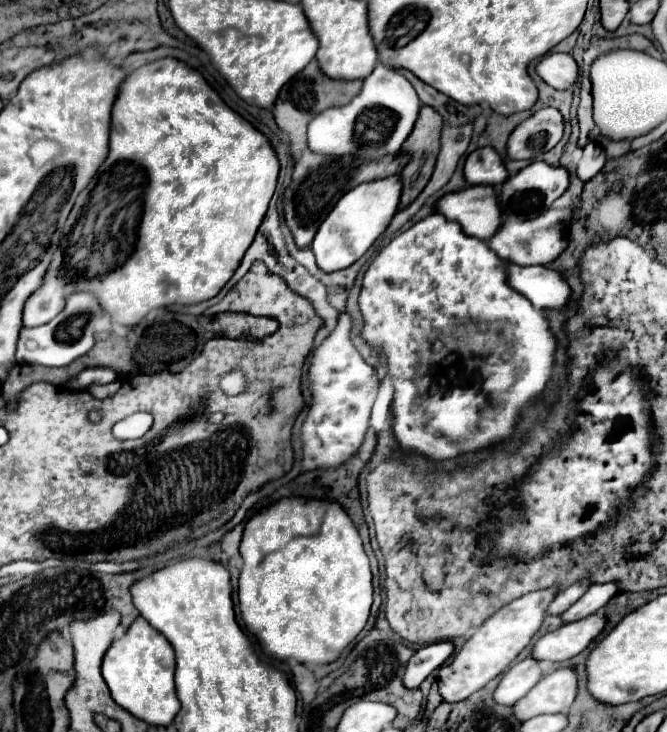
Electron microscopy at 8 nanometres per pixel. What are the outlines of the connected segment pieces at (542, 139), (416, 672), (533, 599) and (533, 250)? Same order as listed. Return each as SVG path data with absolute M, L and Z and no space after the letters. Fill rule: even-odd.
M541 108L511 132L507 140L507 156L511 160L533 160L561 140L563 128L559 110Z
M435 642L429 646L419 648L411 660L407 662L407 670L403 674L403 686L405 688L419 688L419 684L435 670L439 668L453 652L453 644L451 642Z
M537 590L525 594L507 606L499 608L493 616L489 616L463 644L463 648L453 656L451 662L443 664L439 670L439 694L445 702L459 702L469 698L473 692L481 690L489 680L499 676L515 656L529 644L531 636L539 630L545 620L545 612L549 602L555 598L555 590Z
M551 208L545 214L533 220L505 220L493 240L487 240L487 246L505 262L513 262L519 266L533 266L533 264L549 264L565 250L565 226L569 224L571 210L569 208Z

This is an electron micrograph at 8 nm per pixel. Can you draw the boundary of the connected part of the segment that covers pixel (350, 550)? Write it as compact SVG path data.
M299 496L281 498L249 518L239 550L243 558L239 576L241 618L247 630L257 636L265 654L301 664L327 664L365 628L373 594L371 566L361 536L339 502Z

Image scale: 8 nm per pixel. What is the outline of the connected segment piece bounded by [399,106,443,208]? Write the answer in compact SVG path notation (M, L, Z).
M423 106L419 110L419 118L409 138L405 140L405 146L401 148L403 152L411 154L411 160L401 170L403 194L399 208L409 206L429 182L439 154L441 128L443 128L443 118L431 106Z

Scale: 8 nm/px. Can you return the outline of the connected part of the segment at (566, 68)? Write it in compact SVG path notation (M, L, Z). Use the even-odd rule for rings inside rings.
M549 54L535 66L539 78L543 78L555 90L569 90L577 80L577 64L571 54Z

